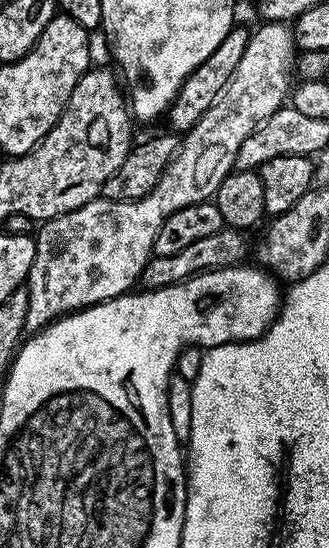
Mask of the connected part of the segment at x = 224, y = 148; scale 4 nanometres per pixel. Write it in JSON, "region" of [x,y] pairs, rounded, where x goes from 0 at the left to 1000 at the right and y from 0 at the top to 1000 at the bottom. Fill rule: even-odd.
{"region":[[[812,40],[787,46],[793,51],[781,58],[769,57],[754,69],[754,82],[748,84],[748,99],[736,99],[736,108],[723,111],[723,128],[711,128],[711,135],[699,142],[699,150],[681,161],[681,170],[666,175],[650,186],[650,193],[638,193],[638,201],[626,201],[626,208],[614,208],[614,215],[568,245],[550,254],[547,272],[538,274],[535,283],[523,286],[511,307],[492,318],[492,325],[480,332],[480,339],[468,339],[468,347],[444,361],[429,365],[322,365],[295,361],[277,365],[261,376],[249,376],[237,383],[213,383],[201,391],[188,391],[161,401],[131,403],[119,411],[116,422],[106,425],[103,436],[109,442],[109,469],[85,495],[85,509],[79,524],[85,527],[85,564],[79,566],[76,600],[88,608],[106,609],[128,599],[143,599],[149,591],[161,591],[185,577],[207,577],[216,569],[243,569],[255,562],[271,562],[289,555],[307,555],[325,547],[343,547],[350,540],[374,540],[404,524],[401,516],[422,513],[438,502],[438,489],[450,484],[450,476],[462,473],[468,462],[462,451],[468,449],[468,434],[480,427],[480,420],[492,416],[492,405],[505,405],[505,398],[529,383],[553,383],[553,376],[590,376],[617,365],[644,365],[657,356],[663,339],[675,339],[675,325],[687,325],[696,314],[717,307],[717,288],[723,274],[736,266],[736,259],[748,259],[748,252],[760,252],[760,245],[790,226],[809,223],[809,215],[821,215],[821,208],[833,208],[848,197],[866,195],[869,184],[881,175],[881,155],[894,146],[894,119],[906,108],[906,86],[894,71],[894,58],[872,44],[818,44]]]}

